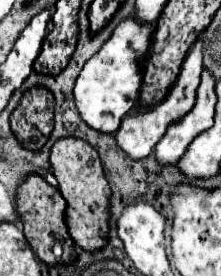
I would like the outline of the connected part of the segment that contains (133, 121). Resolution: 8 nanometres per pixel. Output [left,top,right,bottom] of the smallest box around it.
[115,40,203,160]

